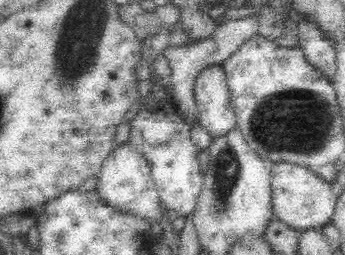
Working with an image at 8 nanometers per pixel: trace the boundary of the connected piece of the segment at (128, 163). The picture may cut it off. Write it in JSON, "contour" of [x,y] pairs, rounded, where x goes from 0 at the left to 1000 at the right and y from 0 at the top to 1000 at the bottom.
{"contour":[[[365,569],[342,573],[301,620],[278,690],[278,737],[267,757],[284,792],[301,792],[307,808],[336,827],[365,835],[400,863],[417,863],[435,886],[470,867],[470,827],[481,824],[438,698],[429,643],[412,612],[377,588]]]}

